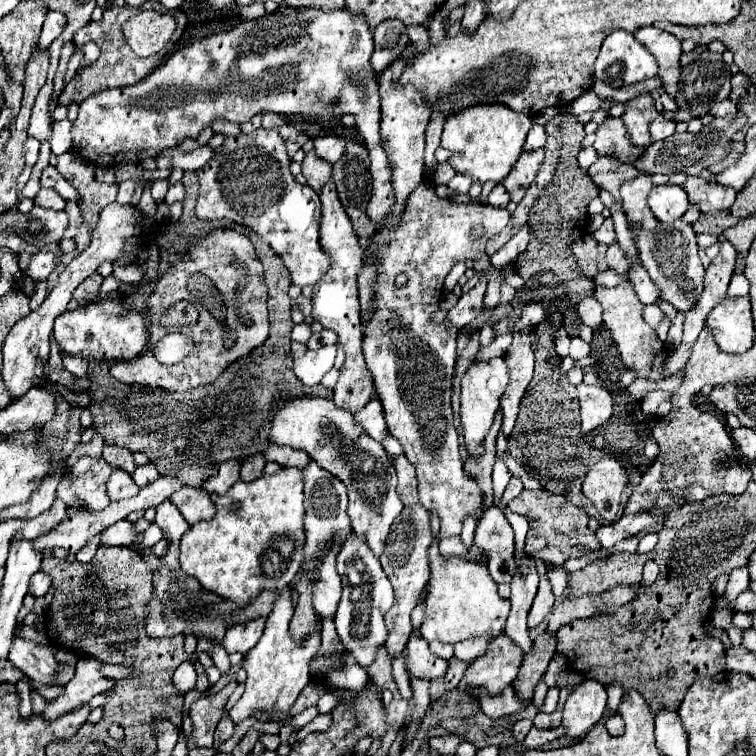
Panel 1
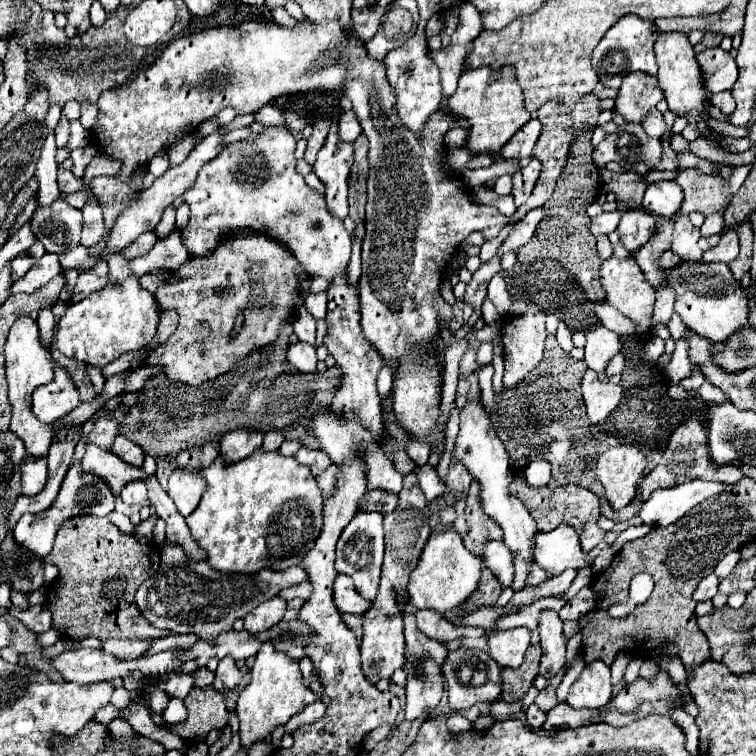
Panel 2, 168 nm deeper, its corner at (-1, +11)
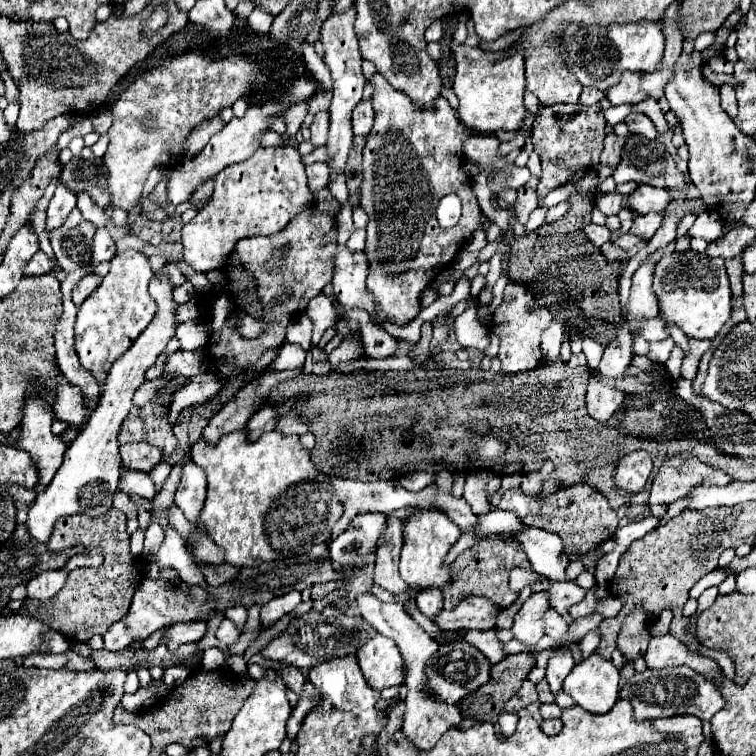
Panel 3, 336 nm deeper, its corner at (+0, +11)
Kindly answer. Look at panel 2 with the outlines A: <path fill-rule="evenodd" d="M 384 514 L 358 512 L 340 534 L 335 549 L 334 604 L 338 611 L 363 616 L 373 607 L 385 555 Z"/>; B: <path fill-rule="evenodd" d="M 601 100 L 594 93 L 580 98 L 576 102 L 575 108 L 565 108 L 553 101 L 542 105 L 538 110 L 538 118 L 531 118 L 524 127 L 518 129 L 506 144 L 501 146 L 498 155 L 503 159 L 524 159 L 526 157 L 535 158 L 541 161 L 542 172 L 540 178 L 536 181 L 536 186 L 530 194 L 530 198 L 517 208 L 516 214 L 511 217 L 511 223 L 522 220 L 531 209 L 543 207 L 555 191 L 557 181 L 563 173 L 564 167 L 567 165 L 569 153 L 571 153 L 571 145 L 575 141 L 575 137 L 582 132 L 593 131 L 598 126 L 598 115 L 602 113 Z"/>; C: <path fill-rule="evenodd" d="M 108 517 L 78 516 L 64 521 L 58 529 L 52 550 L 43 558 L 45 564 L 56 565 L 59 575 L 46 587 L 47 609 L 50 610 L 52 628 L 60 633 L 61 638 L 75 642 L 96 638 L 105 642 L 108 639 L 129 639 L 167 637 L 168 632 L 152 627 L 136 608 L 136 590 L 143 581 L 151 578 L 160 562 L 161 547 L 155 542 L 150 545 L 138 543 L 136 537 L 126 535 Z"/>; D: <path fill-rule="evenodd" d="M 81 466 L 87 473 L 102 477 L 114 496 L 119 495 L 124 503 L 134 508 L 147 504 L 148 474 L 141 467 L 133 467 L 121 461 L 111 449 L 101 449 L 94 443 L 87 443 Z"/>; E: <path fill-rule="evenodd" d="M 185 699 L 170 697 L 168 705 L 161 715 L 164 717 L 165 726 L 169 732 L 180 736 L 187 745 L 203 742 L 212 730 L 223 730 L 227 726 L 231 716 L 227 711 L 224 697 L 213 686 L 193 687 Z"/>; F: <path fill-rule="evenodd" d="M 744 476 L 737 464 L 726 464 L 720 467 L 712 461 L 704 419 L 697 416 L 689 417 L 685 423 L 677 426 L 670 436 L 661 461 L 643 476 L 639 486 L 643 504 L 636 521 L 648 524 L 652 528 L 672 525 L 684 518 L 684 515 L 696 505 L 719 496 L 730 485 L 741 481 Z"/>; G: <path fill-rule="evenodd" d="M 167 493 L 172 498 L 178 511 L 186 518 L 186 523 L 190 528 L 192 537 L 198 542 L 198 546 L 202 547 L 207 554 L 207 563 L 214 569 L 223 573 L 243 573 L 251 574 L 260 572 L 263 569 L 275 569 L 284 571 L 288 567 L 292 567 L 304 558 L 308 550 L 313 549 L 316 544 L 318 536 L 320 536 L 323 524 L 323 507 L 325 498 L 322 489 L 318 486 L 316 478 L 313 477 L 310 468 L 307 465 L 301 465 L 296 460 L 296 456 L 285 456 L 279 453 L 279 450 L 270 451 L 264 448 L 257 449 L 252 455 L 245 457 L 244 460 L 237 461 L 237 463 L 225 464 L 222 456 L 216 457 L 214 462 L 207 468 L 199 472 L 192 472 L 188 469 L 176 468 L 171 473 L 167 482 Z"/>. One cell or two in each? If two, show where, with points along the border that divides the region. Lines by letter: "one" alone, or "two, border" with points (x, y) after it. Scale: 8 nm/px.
A: two, border (337, 574), (347, 574), (355, 588), (364, 597), (372, 600)
B: two, border (537, 119), (540, 123), (540, 132), (531, 148), (531, 156)
C: one
D: two, border (145, 482), (138, 479), (130, 480), (121, 489), (119, 494)
E: two, border (183, 699), (182, 701), (187, 713), (184, 719), (176, 724), (165, 724)
F: two, border (728, 486), (719, 480), (711, 481), (695, 478), (667, 488), (657, 488), (642, 502)
G: two, border (199, 471), (205, 481), (204, 489), (195, 509), (187, 518)

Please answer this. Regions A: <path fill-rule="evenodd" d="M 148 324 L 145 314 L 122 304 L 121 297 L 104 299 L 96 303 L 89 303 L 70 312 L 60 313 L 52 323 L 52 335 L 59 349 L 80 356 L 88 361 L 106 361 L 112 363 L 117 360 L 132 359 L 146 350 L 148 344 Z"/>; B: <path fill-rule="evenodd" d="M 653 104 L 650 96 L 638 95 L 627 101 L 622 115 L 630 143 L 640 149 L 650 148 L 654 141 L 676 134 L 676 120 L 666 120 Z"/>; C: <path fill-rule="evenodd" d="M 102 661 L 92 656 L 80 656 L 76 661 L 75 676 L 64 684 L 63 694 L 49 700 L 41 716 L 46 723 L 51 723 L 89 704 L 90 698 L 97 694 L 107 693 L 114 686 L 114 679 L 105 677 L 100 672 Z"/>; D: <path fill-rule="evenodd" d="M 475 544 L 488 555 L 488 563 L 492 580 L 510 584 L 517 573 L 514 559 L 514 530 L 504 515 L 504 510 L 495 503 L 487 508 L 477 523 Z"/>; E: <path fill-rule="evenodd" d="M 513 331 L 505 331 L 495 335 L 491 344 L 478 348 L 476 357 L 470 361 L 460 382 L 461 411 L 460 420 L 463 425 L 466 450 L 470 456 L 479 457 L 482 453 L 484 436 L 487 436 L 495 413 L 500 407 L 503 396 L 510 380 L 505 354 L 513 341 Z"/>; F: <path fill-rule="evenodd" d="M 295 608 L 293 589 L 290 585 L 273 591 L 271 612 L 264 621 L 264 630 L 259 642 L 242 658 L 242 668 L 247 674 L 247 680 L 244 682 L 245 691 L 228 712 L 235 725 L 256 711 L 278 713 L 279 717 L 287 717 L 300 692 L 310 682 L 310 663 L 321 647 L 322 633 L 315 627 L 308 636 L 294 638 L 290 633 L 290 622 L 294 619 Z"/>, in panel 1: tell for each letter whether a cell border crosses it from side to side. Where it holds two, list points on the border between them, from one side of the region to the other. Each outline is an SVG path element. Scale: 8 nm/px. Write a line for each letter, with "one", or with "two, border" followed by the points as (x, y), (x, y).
A: one
B: two, border (660, 115), (649, 125), (650, 136), (654, 140)
C: one
D: one
E: two, border (503, 357), (497, 355), (485, 360), (475, 358)
F: one

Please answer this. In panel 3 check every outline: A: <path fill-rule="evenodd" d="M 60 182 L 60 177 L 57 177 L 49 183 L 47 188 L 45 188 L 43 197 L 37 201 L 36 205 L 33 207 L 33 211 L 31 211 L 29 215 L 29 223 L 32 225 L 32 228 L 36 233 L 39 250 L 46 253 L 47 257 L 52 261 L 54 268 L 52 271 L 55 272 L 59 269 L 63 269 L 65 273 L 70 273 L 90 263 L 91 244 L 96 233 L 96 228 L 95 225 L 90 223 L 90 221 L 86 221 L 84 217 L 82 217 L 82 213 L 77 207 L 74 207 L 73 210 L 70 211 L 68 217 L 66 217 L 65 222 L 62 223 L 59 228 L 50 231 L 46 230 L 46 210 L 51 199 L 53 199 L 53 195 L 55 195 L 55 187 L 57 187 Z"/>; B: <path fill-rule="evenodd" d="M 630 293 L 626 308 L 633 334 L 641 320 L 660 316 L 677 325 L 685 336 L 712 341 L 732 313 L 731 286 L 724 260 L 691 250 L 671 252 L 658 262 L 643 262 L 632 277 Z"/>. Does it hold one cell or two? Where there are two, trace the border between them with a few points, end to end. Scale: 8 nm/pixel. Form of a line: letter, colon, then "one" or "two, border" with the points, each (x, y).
A: two, border (48, 231), (47, 238), (54, 252), (56, 263), (60, 268)
B: two, border (657, 262), (654, 268), (651, 288), (658, 301), (660, 315)

